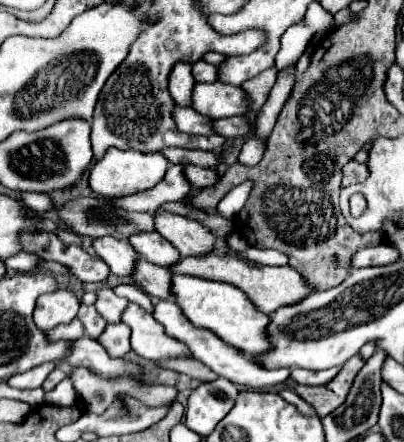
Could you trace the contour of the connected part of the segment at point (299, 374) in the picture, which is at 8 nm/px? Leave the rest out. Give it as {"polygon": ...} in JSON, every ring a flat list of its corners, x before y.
{"polygon":[[332,367,328,371,304,371,304,369,292,369,292,379,300,385,324,385,336,377,340,367]]}

